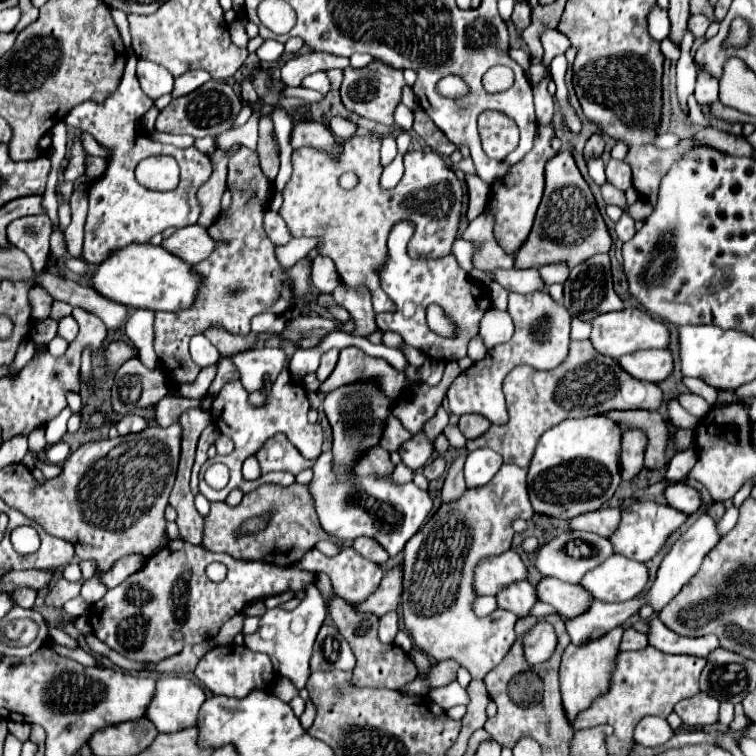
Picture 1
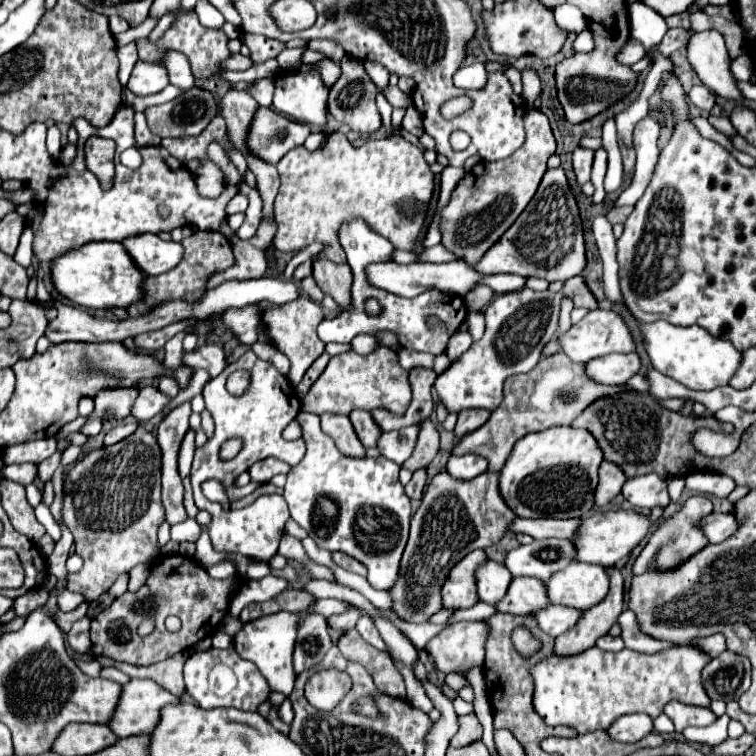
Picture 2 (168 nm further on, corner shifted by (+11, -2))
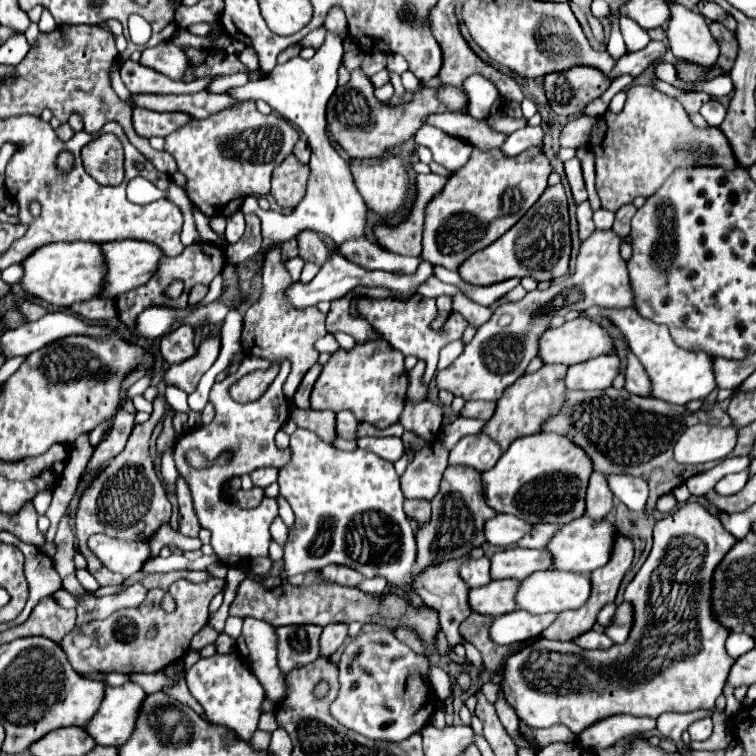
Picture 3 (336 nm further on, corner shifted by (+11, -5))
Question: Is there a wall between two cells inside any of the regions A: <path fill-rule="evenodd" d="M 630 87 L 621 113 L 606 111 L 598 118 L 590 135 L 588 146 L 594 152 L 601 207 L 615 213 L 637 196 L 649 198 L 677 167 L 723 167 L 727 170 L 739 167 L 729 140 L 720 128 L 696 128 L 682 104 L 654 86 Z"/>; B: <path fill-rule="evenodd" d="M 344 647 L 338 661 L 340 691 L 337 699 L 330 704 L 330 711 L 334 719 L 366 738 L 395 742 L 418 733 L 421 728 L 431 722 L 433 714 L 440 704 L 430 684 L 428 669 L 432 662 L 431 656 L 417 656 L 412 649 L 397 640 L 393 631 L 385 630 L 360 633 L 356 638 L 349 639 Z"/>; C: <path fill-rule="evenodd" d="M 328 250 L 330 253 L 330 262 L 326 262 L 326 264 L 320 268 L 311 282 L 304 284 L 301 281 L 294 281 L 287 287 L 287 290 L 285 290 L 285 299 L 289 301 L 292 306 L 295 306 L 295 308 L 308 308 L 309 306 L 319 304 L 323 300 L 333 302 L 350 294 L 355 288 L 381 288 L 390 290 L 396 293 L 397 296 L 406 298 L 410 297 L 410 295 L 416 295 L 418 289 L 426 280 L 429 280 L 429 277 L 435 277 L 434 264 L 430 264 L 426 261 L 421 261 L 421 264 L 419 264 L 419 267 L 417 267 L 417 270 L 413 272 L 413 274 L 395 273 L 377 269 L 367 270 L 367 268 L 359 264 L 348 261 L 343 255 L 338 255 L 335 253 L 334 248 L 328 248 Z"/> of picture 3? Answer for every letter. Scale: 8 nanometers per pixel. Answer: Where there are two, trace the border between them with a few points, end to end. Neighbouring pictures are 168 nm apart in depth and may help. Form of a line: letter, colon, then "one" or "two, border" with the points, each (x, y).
A: one
B: one
C: one

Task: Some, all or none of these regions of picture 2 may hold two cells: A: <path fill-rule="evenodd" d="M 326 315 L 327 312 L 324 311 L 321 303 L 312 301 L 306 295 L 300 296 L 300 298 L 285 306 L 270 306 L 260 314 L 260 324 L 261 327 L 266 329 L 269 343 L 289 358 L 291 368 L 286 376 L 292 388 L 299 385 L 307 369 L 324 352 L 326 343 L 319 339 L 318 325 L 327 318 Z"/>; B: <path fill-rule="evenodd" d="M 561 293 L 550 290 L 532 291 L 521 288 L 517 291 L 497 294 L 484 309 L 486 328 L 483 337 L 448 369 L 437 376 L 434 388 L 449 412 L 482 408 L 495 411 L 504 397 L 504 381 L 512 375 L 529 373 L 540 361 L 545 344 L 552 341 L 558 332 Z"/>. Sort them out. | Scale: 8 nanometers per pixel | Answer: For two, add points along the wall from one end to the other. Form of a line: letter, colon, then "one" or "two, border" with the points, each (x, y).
A: one
B: one

